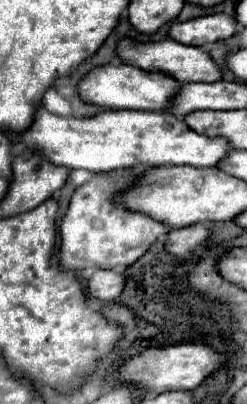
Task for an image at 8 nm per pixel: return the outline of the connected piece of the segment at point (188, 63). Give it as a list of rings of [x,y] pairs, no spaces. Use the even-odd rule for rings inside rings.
[[[166,38],[162,42],[132,42],[132,40],[122,40],[118,42],[118,56],[126,64],[136,64],[138,68],[146,72],[164,72],[180,82],[220,82],[222,80],[222,70],[214,62],[214,58],[204,50],[196,46],[184,46],[172,38]]]

